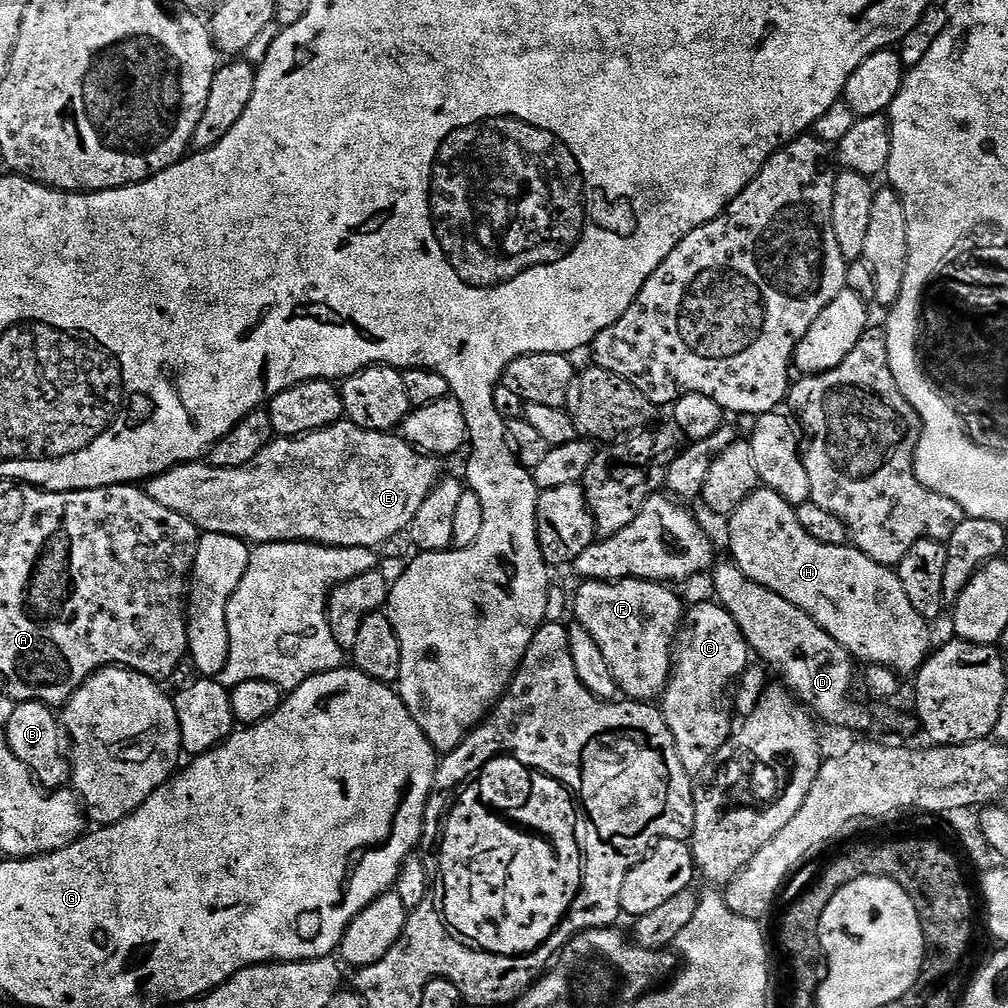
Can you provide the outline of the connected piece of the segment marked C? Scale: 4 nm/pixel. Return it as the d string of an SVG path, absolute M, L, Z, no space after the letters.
M709 600L685 611L672 671L658 700L660 713L674 738L674 750L678 750L678 762L693 778L732 735L734 682L750 667L750 649L742 630L721 604Z

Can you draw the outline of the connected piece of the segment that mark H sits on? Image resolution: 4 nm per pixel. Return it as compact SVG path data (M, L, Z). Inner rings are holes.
M763 486L749 494L746 502L727 517L726 524L728 548L736 567L742 569L749 580L766 586L774 594L786 598L786 602L798 606L798 610L810 614L812 621L826 630L834 642L841 644L853 661L860 663L861 660L864 666L882 664L897 674L919 672L933 647L928 637L929 625L916 613L914 606L910 606L902 582L889 565L874 562L854 546L826 546L810 538L810 534L802 530L802 522L798 522L795 507L787 504L777 492Z

